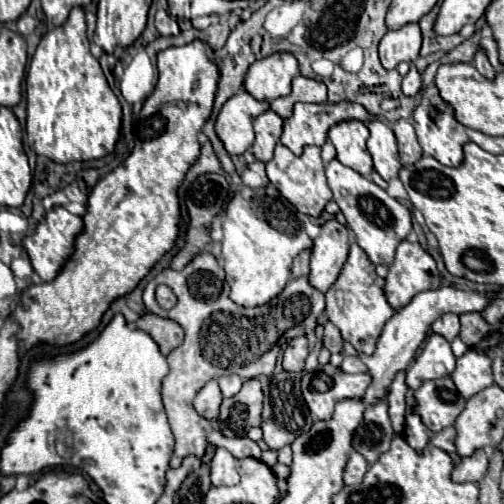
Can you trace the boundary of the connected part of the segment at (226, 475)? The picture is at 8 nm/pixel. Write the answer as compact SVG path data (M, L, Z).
M222 447L216 449L216 455L210 463L210 481L214 487L218 485L236 485L236 481L240 481L238 469L236 469L238 461Z

